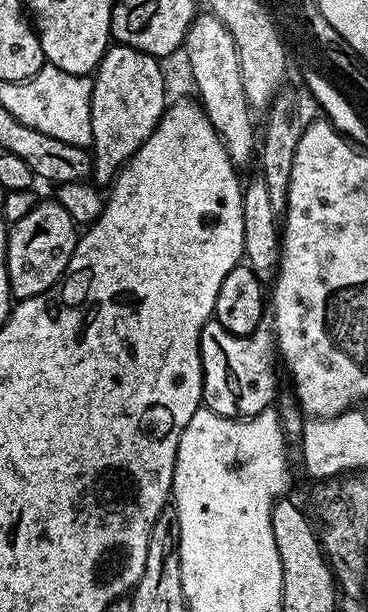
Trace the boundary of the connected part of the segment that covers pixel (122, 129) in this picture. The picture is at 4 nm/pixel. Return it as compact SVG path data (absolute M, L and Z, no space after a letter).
M110 46L92 76L93 92L90 103L90 125L93 144L91 179L94 184L110 184L117 172L151 137L155 125L165 112L165 75L161 72L158 56L139 49Z

